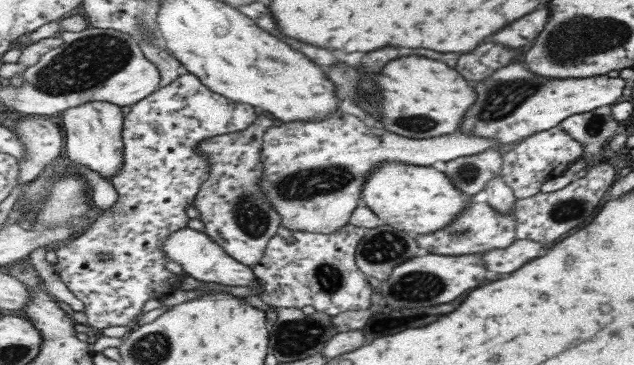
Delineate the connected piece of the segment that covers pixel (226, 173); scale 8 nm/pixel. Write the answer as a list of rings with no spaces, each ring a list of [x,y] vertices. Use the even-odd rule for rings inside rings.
[[[266,116],[254,122],[249,129],[237,133],[222,134],[202,142],[198,151],[210,157],[210,178],[201,186],[194,202],[200,220],[206,226],[206,235],[214,239],[232,258],[253,267],[265,257],[266,246],[278,234],[282,216],[266,200],[262,192],[262,177],[266,166],[260,162],[260,150],[264,134],[274,122]]]

